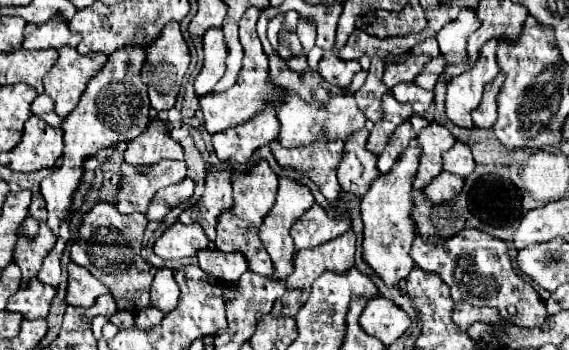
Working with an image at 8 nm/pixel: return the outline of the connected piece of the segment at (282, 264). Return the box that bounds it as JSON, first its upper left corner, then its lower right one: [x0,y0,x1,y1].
[259,179,313,281]

